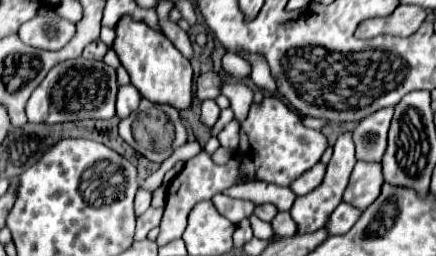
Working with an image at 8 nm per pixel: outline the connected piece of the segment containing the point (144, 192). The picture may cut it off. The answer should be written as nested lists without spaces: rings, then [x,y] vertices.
[[[140,189],[136,193],[136,205],[134,205],[136,207],[136,215],[142,215],[150,207],[152,195],[154,195],[154,191],[148,191],[148,189]]]

